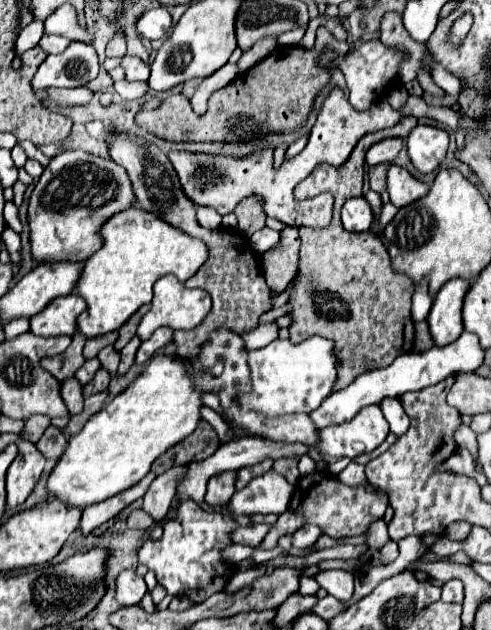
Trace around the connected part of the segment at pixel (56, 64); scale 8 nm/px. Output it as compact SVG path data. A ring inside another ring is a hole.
M71 41L65 53L49 55L37 69L31 85L45 87L81 87L93 81L99 73L97 51L81 41Z

